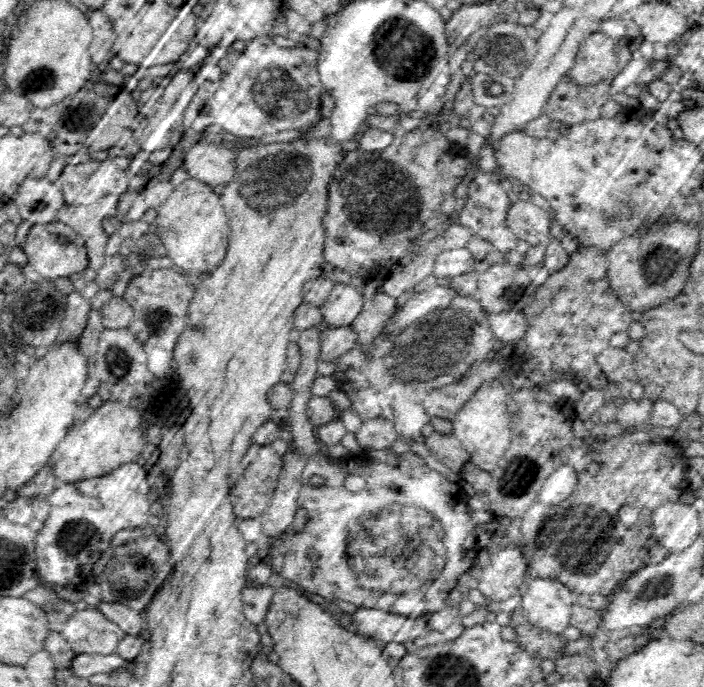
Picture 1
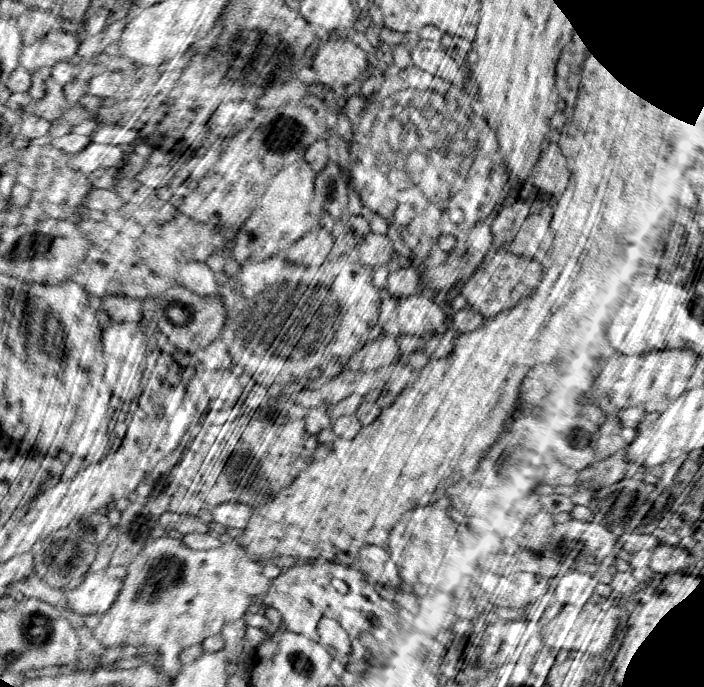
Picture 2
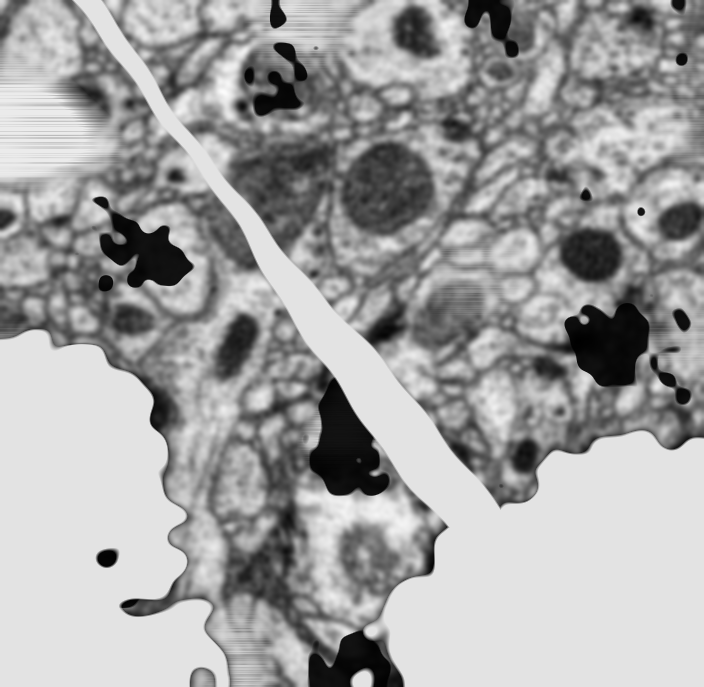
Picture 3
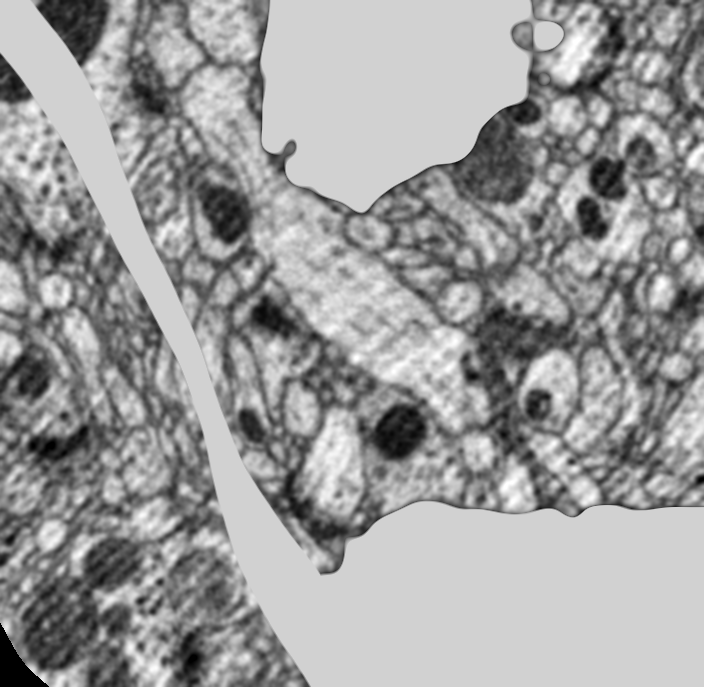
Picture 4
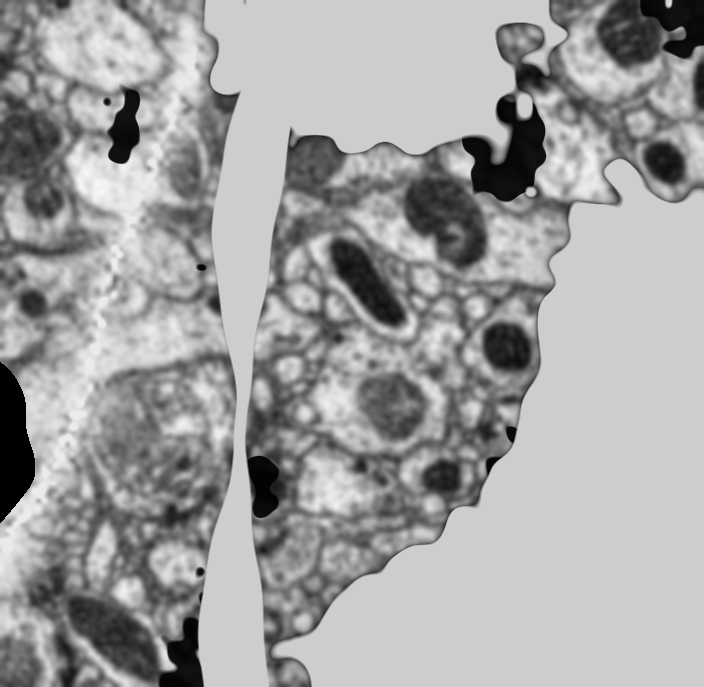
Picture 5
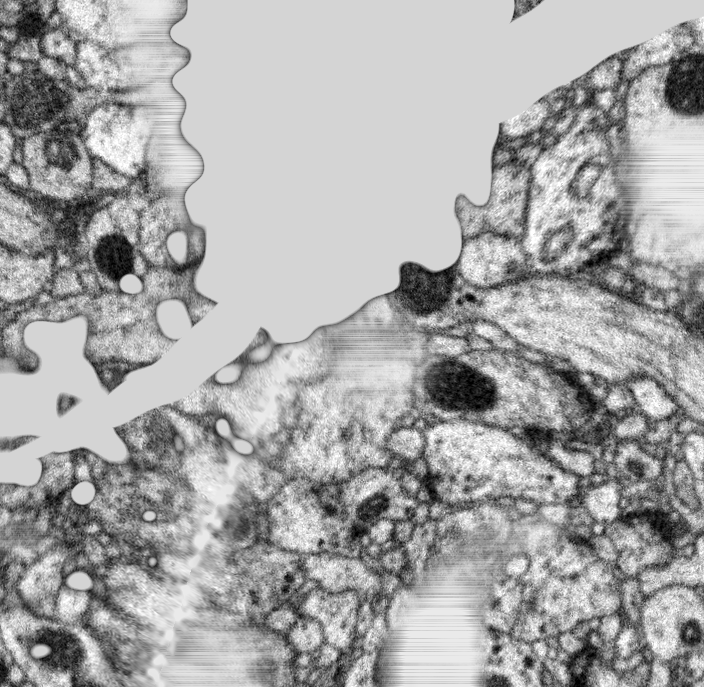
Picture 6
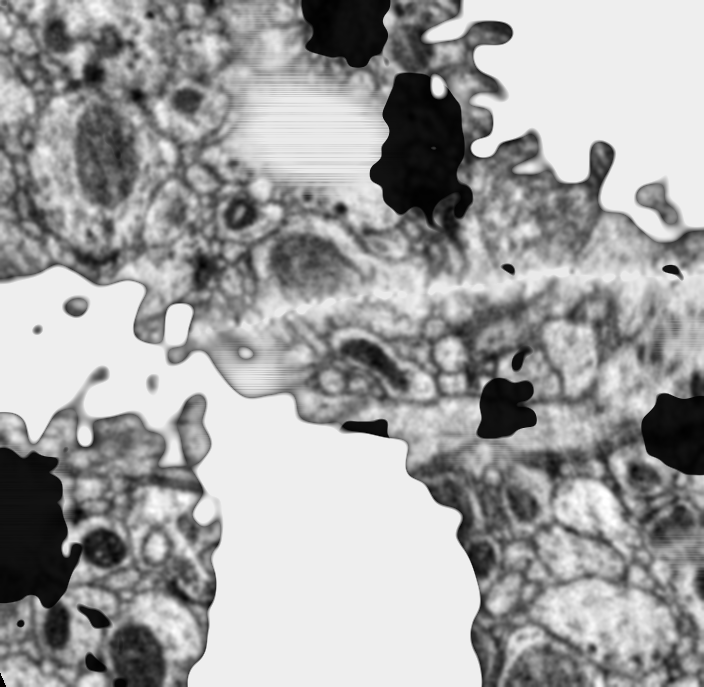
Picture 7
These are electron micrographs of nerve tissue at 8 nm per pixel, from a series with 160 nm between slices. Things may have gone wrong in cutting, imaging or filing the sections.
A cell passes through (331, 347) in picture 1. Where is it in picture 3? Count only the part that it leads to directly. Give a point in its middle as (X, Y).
(380, 301)

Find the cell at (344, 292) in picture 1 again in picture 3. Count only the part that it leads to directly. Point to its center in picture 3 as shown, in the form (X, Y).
(344, 309)

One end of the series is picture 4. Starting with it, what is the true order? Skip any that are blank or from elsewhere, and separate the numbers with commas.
4, 6, 5, 7, 2, 1, 3

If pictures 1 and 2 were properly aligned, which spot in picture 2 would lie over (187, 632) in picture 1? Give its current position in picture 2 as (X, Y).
(627, 182)

